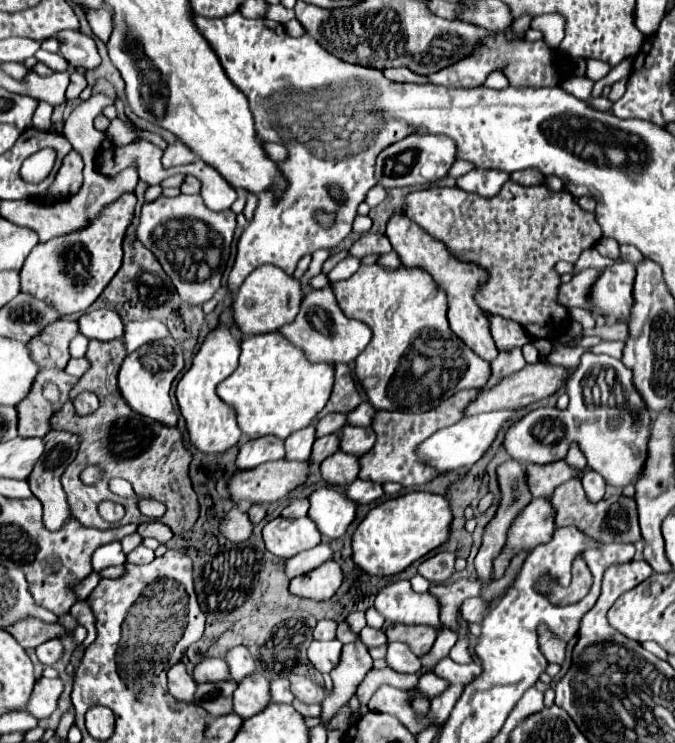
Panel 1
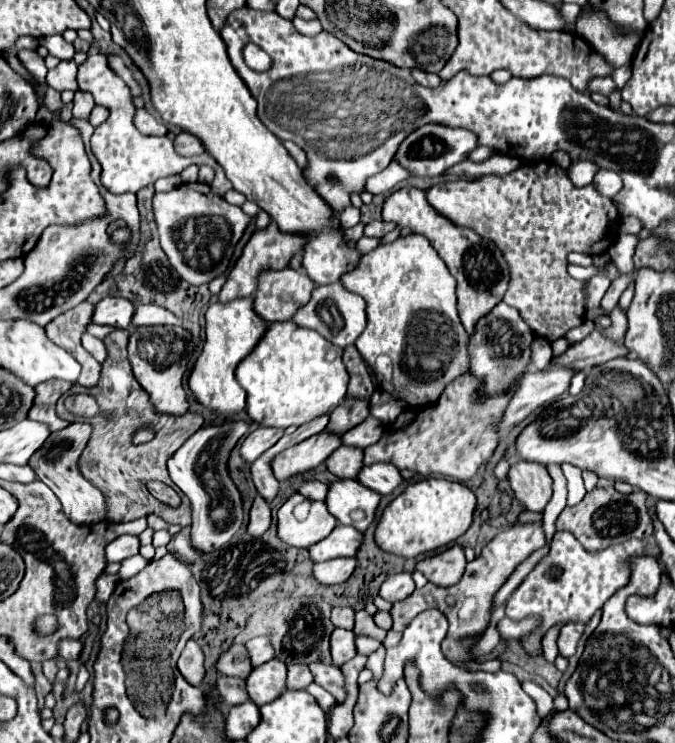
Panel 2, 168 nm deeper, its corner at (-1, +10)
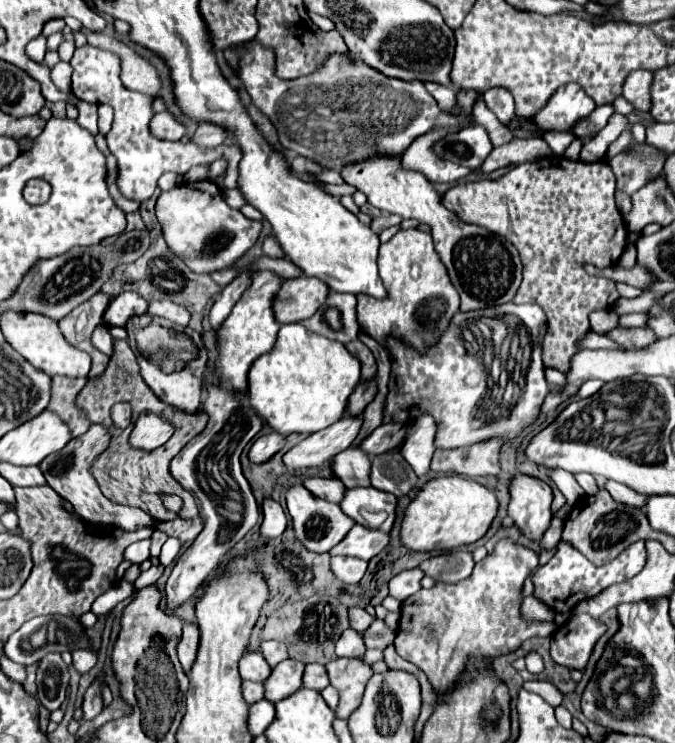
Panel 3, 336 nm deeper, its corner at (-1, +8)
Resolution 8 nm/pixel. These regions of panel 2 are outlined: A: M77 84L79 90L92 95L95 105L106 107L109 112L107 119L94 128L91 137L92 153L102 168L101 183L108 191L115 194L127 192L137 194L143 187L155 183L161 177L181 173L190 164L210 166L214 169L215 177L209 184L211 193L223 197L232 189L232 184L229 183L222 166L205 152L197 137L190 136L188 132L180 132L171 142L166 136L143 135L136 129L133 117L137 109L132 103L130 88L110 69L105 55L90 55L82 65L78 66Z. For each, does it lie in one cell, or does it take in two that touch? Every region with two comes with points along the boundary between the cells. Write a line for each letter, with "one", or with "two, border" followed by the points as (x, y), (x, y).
A: two, border (172, 142), (173, 148), (182, 155), (196, 155), (204, 152)

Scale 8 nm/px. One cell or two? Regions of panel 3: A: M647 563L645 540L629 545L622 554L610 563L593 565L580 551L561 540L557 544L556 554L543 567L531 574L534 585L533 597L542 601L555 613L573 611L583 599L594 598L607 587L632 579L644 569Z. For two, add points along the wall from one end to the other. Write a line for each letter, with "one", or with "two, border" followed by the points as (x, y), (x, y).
A: one

